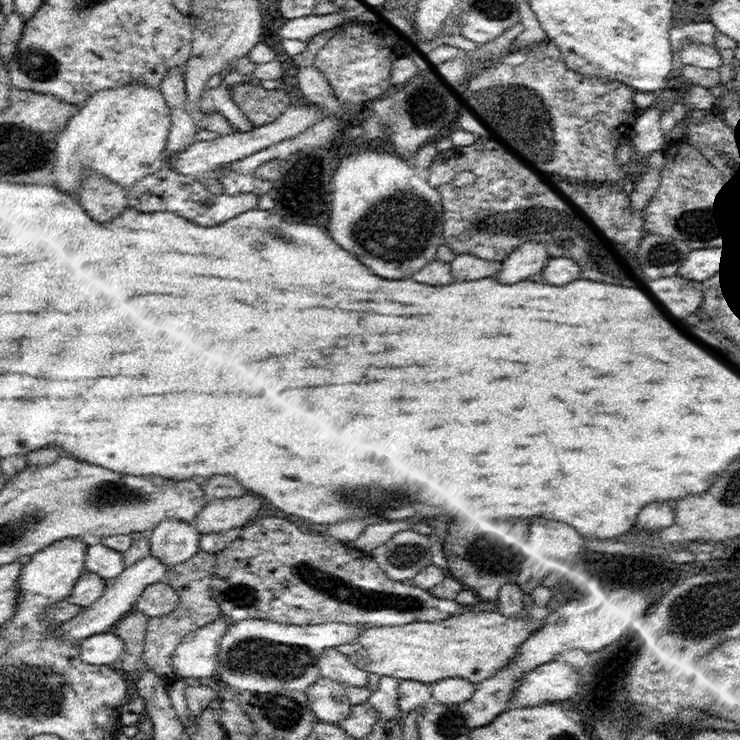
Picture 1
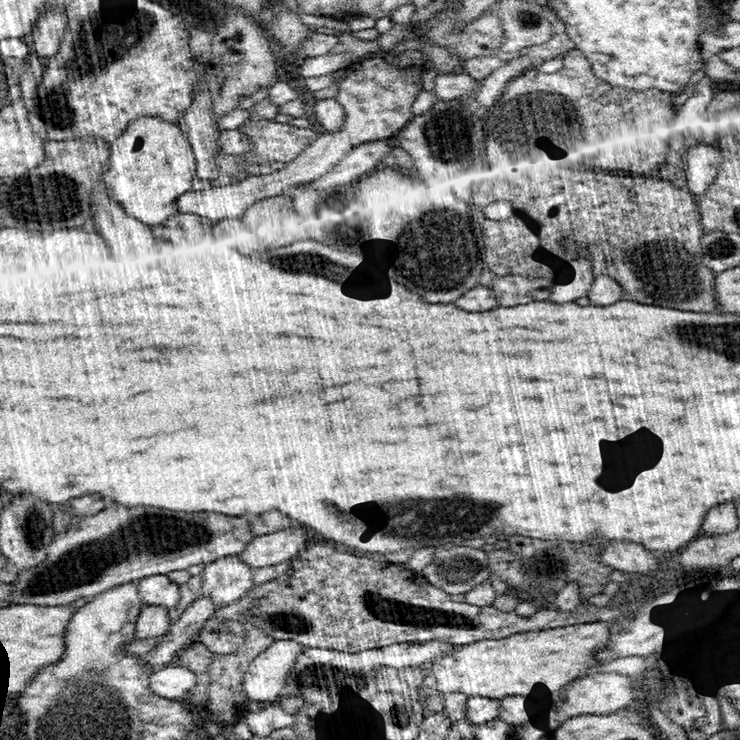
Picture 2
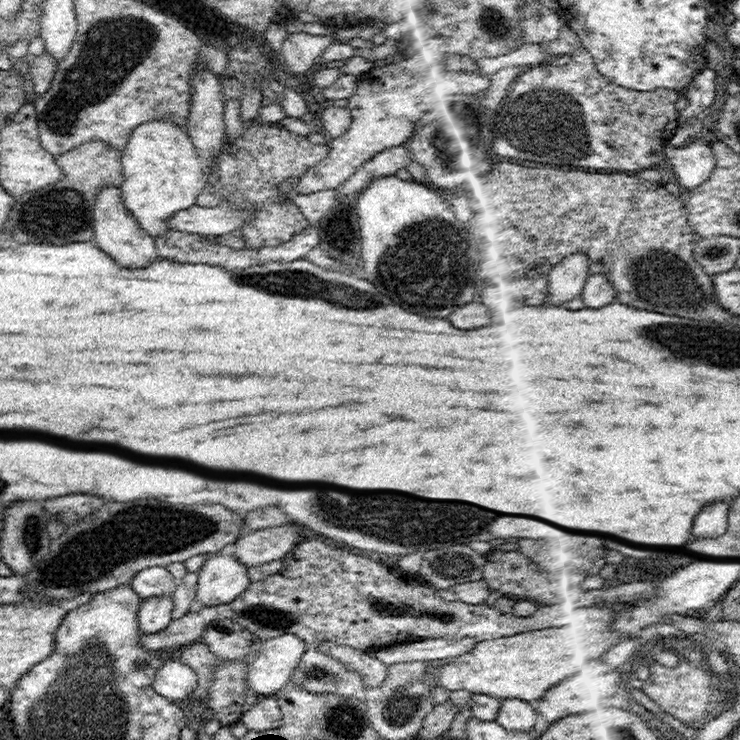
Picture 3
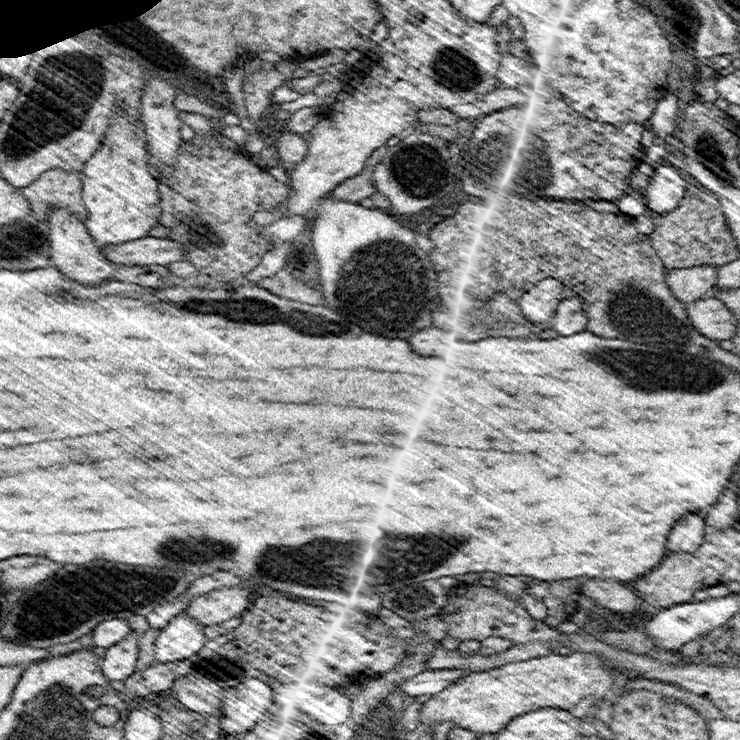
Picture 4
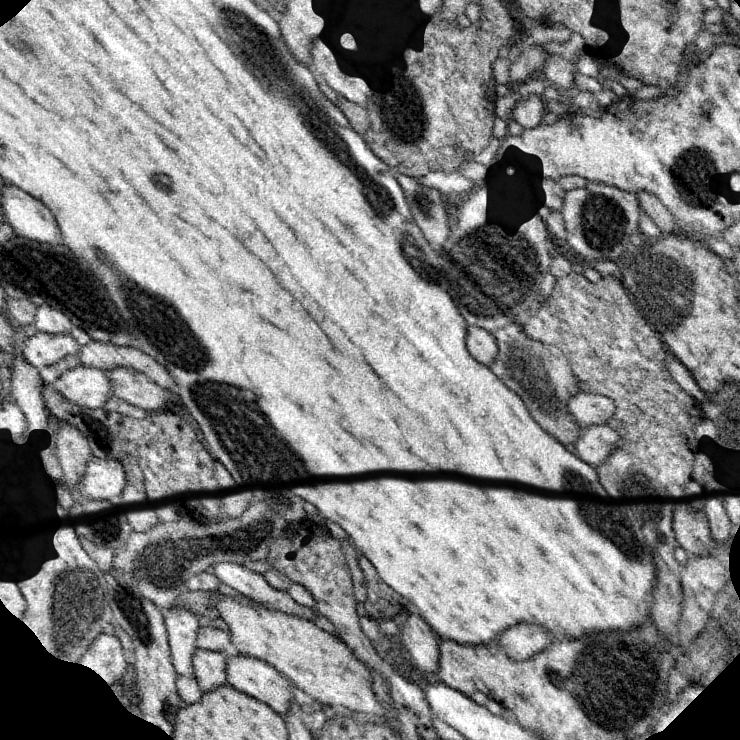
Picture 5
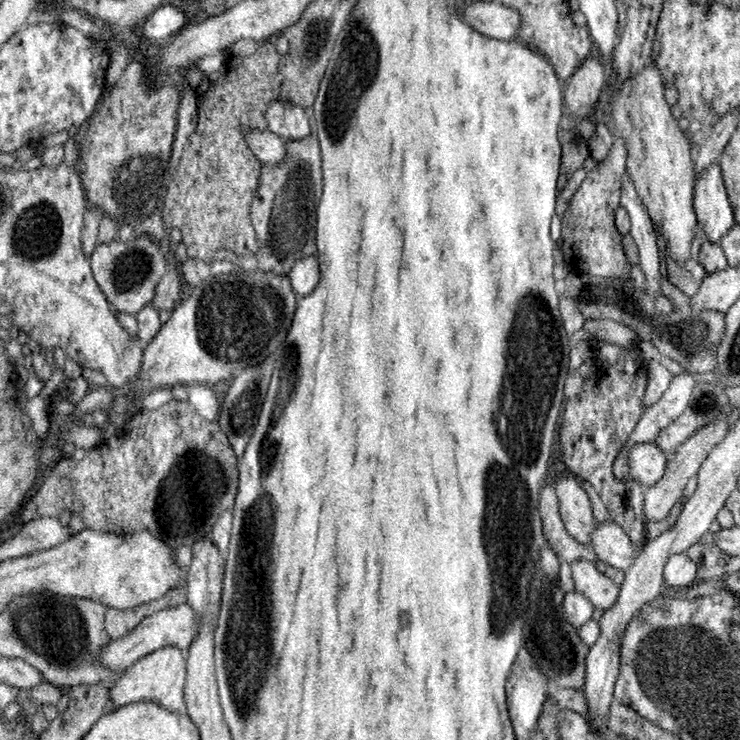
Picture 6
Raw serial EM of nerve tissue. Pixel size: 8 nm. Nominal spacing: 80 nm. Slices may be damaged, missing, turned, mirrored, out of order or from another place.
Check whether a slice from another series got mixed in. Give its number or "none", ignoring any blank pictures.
none

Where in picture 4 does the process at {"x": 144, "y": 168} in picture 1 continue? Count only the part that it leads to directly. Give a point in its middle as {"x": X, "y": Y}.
{"x": 121, "y": 190}

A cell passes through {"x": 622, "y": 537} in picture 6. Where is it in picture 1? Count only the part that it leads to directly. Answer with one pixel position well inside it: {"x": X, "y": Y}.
{"x": 174, "y": 542}

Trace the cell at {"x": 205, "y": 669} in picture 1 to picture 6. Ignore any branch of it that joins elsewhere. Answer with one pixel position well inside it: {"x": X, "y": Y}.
{"x": 647, "y": 462}

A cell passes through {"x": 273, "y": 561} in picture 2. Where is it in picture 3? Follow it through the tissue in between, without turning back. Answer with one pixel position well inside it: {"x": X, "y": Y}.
{"x": 254, "y": 548}

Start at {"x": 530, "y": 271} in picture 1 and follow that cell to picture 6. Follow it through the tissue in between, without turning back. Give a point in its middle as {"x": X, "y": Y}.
{"x": 269, "y": 148}

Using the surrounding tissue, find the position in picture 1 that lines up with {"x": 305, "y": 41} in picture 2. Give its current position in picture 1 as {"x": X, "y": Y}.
{"x": 291, "y": 4}

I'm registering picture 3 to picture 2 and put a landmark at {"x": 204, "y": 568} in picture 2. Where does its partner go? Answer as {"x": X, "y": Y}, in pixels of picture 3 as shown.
{"x": 202, "y": 560}

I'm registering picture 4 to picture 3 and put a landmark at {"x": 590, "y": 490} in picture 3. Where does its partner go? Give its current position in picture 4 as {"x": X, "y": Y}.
{"x": 562, "y": 516}

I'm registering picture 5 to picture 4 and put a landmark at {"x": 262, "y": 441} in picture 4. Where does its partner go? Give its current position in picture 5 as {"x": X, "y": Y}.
{"x": 296, "y": 304}

